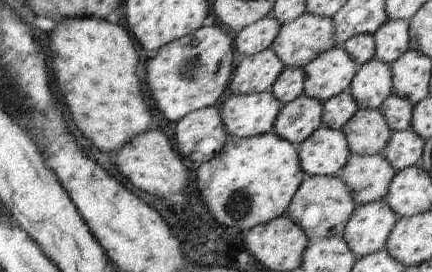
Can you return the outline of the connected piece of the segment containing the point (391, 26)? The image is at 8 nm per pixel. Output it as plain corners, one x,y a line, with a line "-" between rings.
388,20
373,33
375,39
375,57
387,64
396,61
402,53
409,50
411,41
409,22
406,20

